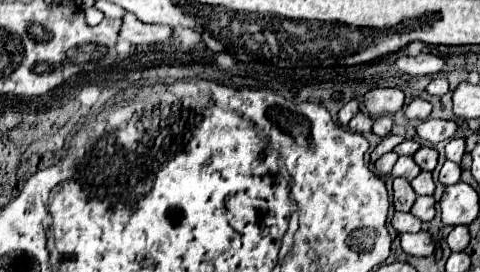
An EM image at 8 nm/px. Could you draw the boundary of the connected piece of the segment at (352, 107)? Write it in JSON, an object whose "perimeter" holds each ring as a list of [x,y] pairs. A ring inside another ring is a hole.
{"perimeter":[[[352,99],[352,101],[348,101],[348,103],[338,111],[338,121],[342,123],[342,127],[346,127],[348,121],[350,121],[356,113],[358,113],[358,101]]]}

